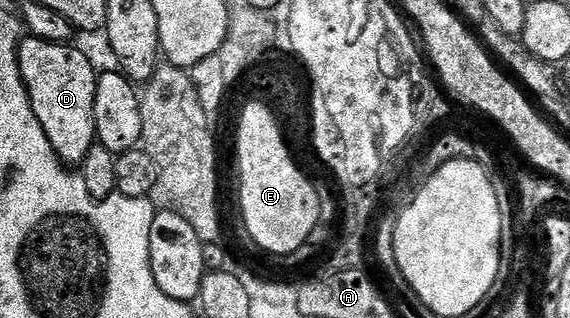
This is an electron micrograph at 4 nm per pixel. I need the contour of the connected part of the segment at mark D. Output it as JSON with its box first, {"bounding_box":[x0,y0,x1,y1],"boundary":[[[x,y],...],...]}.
{"bounding_box":[18,38,98,166],"boundary":[[[26,38],[18,45],[18,65],[32,102],[32,110],[48,134],[48,142],[67,166],[81,165],[88,150],[95,147],[94,103],[98,76],[90,60],[69,43],[53,44],[47,40]]]}

